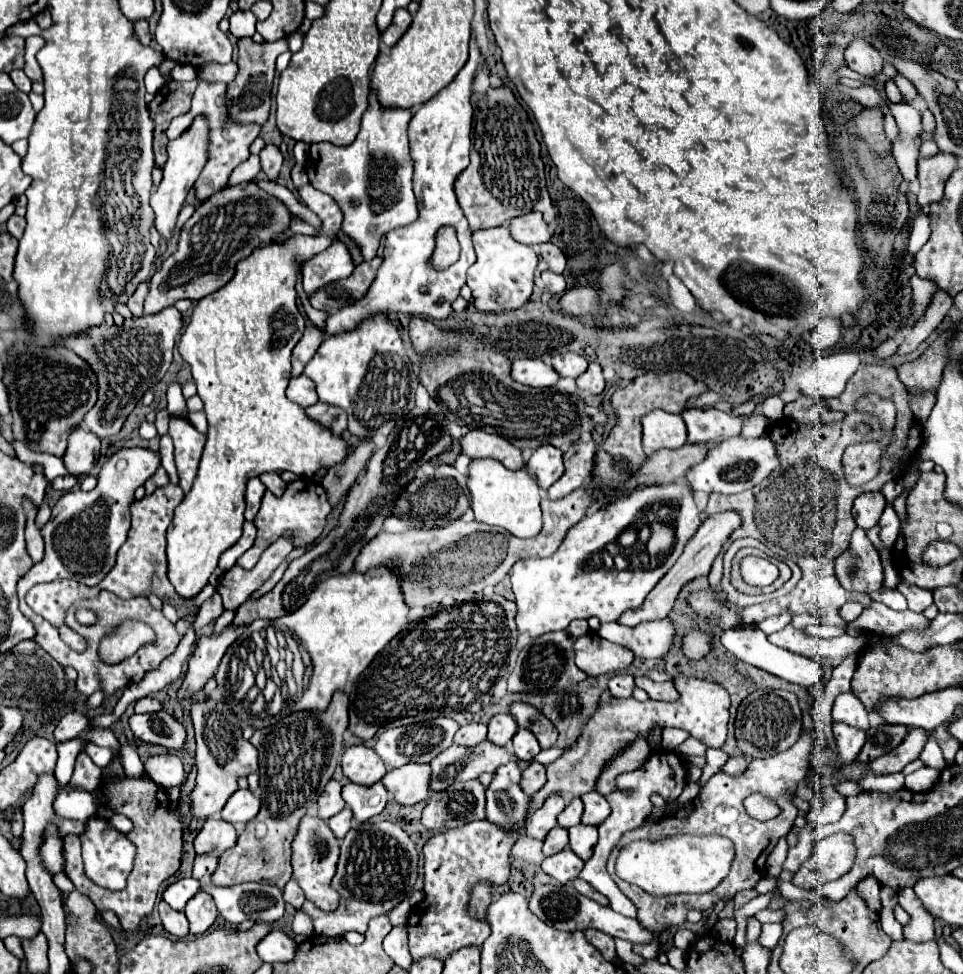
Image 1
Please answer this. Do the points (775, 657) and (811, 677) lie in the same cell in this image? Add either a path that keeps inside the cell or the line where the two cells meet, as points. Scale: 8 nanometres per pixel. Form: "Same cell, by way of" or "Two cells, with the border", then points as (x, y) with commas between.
Same cell, by way of (793, 671)

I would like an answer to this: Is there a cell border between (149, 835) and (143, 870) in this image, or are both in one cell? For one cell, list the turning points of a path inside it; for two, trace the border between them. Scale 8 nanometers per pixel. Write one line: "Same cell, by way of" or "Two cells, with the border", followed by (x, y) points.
Same cell, by way of (142, 866)

